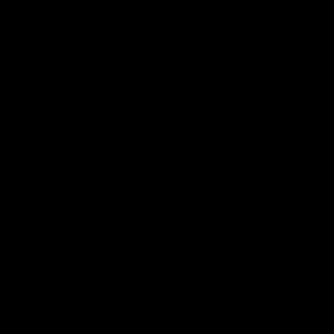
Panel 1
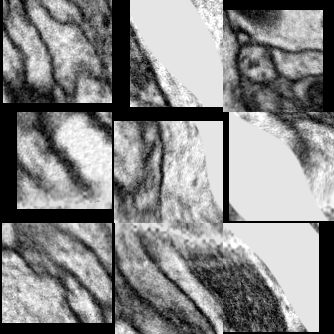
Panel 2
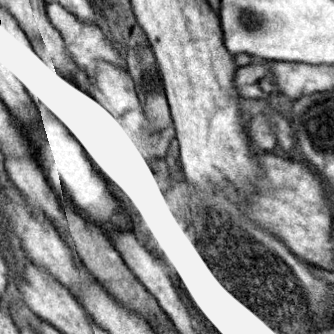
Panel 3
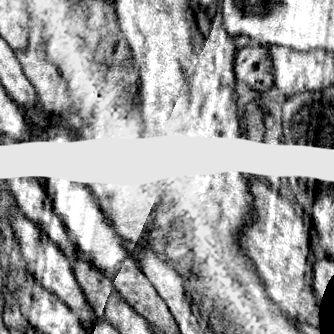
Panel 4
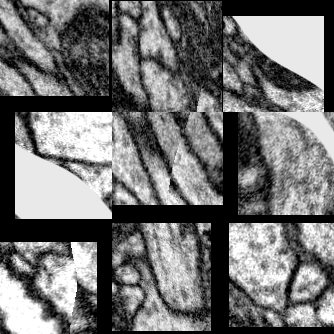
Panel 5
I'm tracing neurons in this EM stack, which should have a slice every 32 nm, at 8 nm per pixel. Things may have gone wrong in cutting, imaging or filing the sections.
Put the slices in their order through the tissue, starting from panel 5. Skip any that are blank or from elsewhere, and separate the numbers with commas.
5, 3, 4, 2

